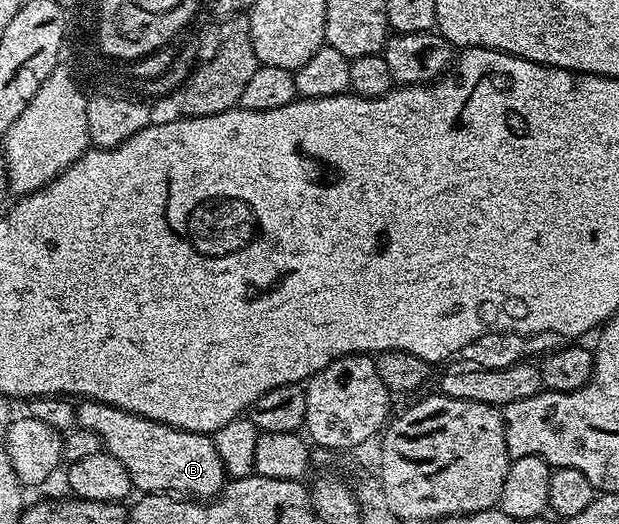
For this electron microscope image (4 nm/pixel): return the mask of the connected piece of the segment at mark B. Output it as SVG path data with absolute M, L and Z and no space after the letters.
M96 400L82 401L75 409L75 422L78 427L93 430L101 438L103 451L108 452L125 470L129 470L132 489L139 494L174 494L180 498L208 501L219 495L229 477L221 456L217 454L214 439L206 432L190 432L174 428L161 422L153 422L144 416L102 404Z

